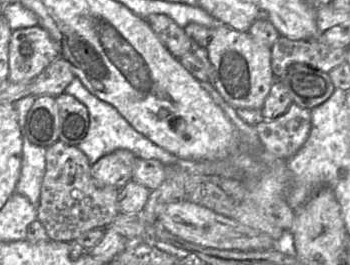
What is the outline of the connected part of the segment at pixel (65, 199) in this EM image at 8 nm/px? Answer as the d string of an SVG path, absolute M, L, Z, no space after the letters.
M57 141L46 150L46 169L42 181L40 201L37 206L37 220L46 229L50 240L72 242L83 233L94 228L106 228L120 214L118 193L115 187L97 187L91 176L91 167L87 156L77 146Z

